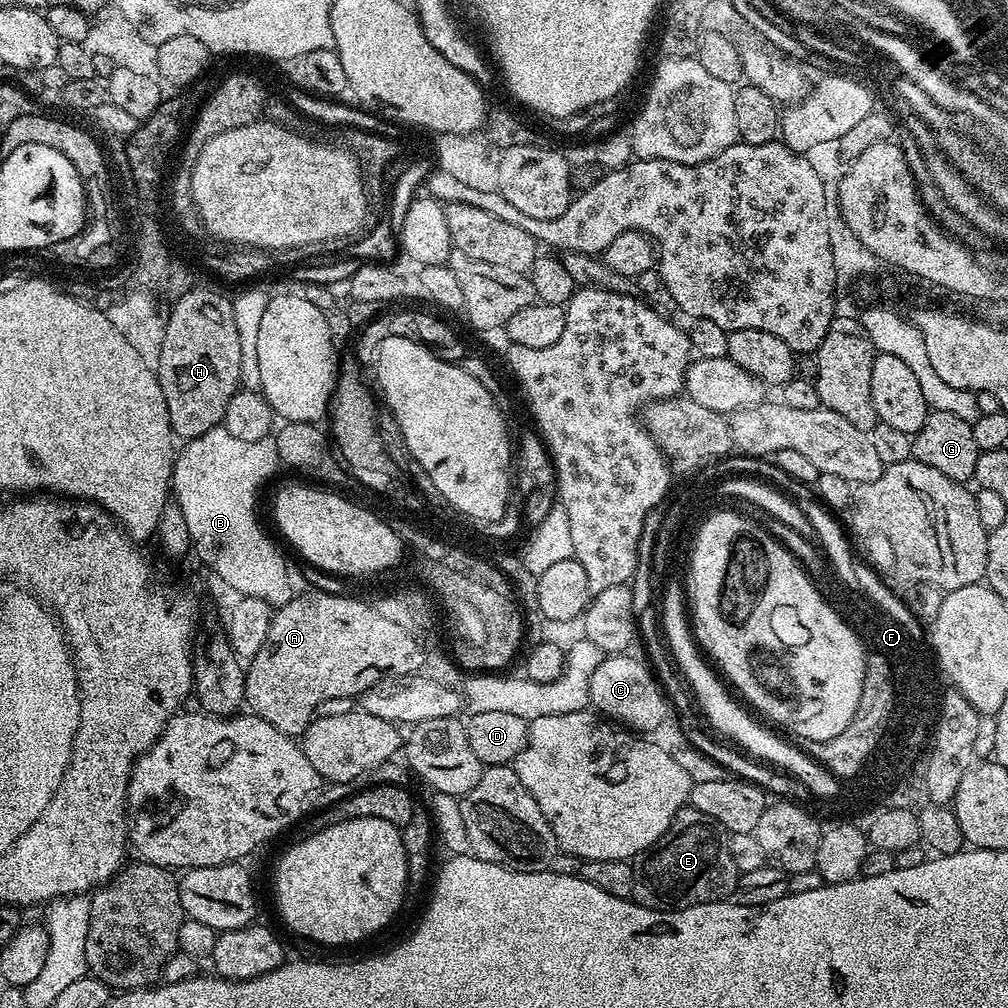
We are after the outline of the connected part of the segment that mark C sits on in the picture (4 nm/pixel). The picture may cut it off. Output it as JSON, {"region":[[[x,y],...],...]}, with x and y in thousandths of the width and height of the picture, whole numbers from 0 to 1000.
{"region":[[[627,649],[600,650],[599,656],[585,673],[583,697],[596,711],[634,728],[653,740],[653,744],[661,744],[661,748],[671,746],[679,731],[673,703],[663,693],[656,676],[651,674],[646,662],[638,654],[635,655],[630,655]]]}

